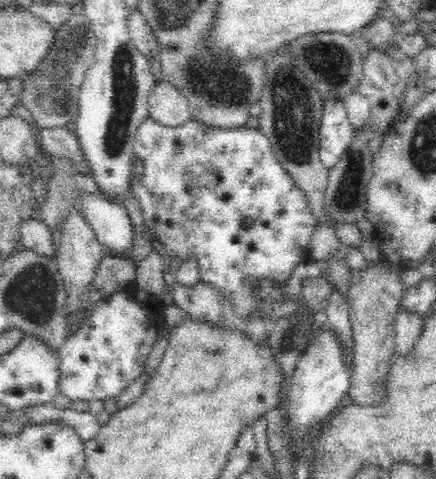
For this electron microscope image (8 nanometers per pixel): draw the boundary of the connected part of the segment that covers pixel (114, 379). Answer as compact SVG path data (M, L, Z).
M132 272L132 278L126 280L126 284L122 288L116 288L110 296L92 304L92 310L90 310L88 318L84 320L84 324L74 334L68 336L68 340L64 342L64 346L60 350L58 394L66 396L72 402L76 402L76 400L86 400L86 402L108 400L108 398L120 396L122 390L128 388L128 384L136 382L146 368L146 360L156 342L158 328L164 326L162 320L158 320L158 318L162 318L160 316L162 308L166 308L166 304L162 304L160 296L156 296L136 284L136 272Z

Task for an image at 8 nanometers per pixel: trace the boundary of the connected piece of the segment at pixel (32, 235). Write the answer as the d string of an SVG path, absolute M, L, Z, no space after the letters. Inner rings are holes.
M26 220L22 224L22 244L26 250L32 250L36 256L54 260L54 244L52 244L52 228L42 220Z

